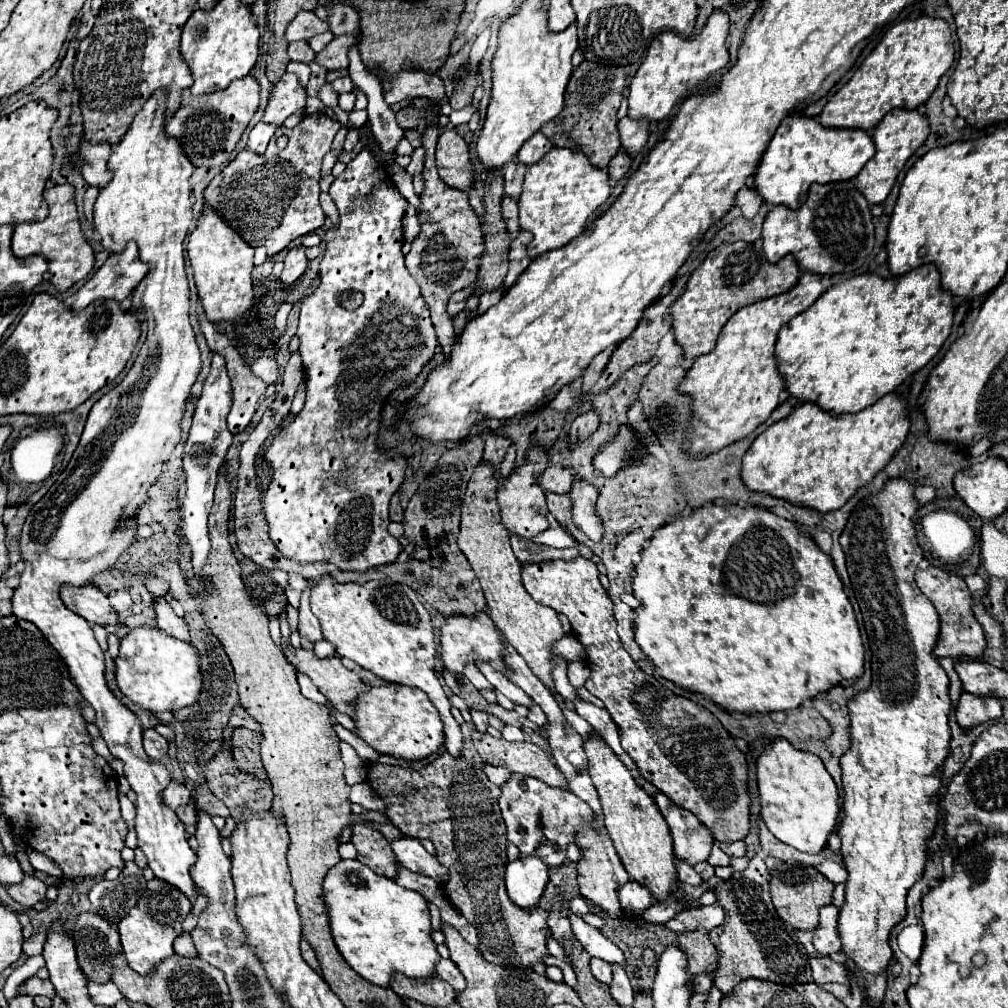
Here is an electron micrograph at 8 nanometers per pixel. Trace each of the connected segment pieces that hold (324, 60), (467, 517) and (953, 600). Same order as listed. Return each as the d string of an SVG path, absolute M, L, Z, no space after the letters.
M346 34L346 36L334 36L334 40L316 54L316 62L324 66L326 70L346 70L348 68L348 52L358 42L360 34Z
M482 460L470 482L462 502L462 518L460 518L460 536L458 546L464 550L472 570L476 572L480 586L484 590L488 602L488 616L498 626L498 630L508 638L508 642L522 654L528 662L530 670L548 686L552 688L552 668L554 668L554 654L552 644L564 636L562 624L558 620L556 610L534 602L534 598L526 592L520 580L522 564L512 554L510 548L510 532L500 522L500 510L496 502L496 488L498 480L494 478L494 466Z
M930 566L928 570L916 572L916 586L934 604L934 608L940 616L940 632L942 634L940 634L940 640L936 642L936 648L932 650L936 654L936 658L942 658L942 656L950 656L950 658L968 656L974 660L980 658L984 654L986 640L984 640L984 632L982 632L980 624L976 622L976 618L972 614L972 596L966 590L964 580L956 574L942 570L942 568Z

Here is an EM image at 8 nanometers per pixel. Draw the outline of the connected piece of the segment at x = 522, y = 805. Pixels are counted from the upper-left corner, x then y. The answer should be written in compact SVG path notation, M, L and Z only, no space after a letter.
M512 774L512 780L502 786L500 810L502 810L504 822L508 826L508 834L510 834L508 840L514 846L518 846L522 854L534 854L542 862L546 862L548 866L560 866L566 860L566 846L568 846L568 842L574 840L574 830L578 830L584 824L594 822L590 806L586 806L586 802L578 800L572 792L560 790L560 788L552 788L552 786L544 784L542 780L538 780L538 778L522 776L522 774Z

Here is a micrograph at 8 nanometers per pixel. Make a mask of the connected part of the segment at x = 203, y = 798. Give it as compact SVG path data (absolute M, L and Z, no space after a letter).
M202 784L202 786L198 786L198 788L194 790L192 800L194 800L194 804L196 804L198 810L202 810L202 812L206 812L206 814L210 814L210 816L224 816L224 818L230 816L230 810L222 804L222 800L218 800L218 798L208 790L206 784Z

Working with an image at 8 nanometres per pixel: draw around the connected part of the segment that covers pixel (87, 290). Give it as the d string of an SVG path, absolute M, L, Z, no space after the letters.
M128 242L120 254L110 254L108 260L94 272L94 276L78 290L72 310L84 310L98 298L112 298L122 302L146 278L148 266L138 256L136 242Z

